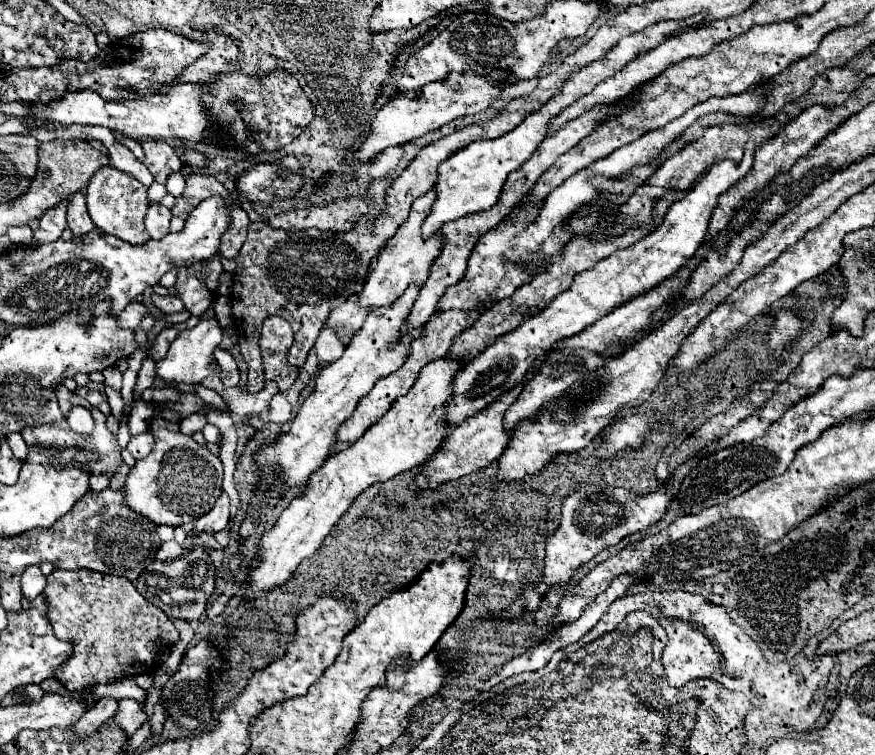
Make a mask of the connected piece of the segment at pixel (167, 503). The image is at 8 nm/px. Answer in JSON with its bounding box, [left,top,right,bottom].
[123,418,223,526]

